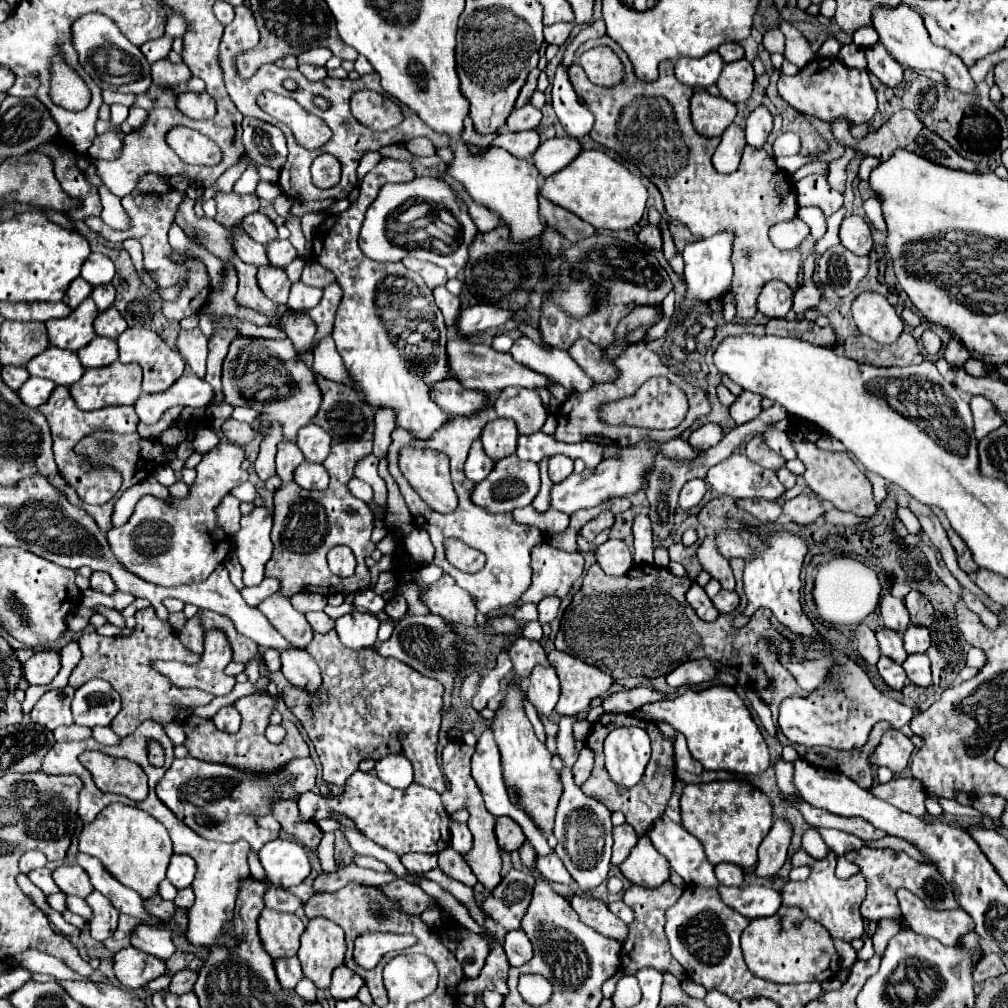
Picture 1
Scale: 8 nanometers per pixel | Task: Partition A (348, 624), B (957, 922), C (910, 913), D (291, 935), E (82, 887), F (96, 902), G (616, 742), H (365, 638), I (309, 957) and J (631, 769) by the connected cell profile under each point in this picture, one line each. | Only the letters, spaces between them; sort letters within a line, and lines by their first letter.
A H
B C
D
E
F
G J
I

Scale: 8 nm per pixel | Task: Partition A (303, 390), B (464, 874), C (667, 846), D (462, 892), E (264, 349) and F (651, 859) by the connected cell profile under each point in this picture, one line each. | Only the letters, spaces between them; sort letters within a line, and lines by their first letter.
A E
B
C
D
F

